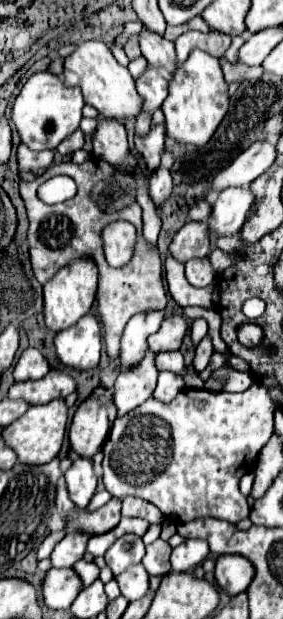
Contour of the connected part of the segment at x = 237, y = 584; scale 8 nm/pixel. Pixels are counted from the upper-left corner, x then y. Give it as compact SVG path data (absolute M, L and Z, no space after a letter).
M218 556L214 578L228 596L236 596L240 592L246 592L246 588L250 586L254 578L254 566L244 556Z

